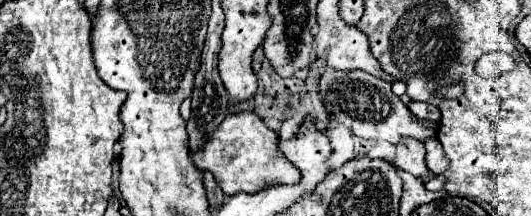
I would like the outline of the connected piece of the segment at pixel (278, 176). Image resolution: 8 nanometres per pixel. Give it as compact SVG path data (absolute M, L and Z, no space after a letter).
M253 112L229 114L203 144L203 150L193 154L193 162L201 172L211 172L221 190L231 196L237 192L259 192L267 184L295 184L301 180L299 170L279 154L279 138Z

